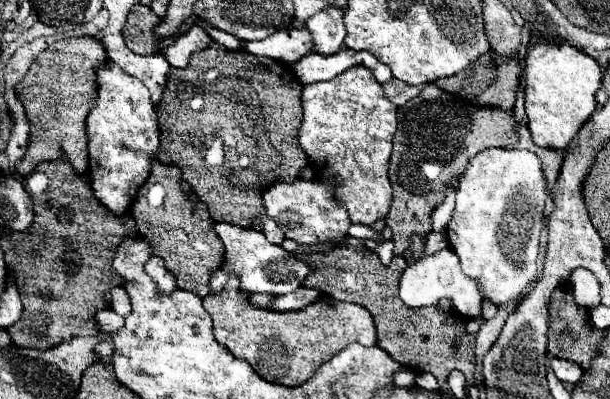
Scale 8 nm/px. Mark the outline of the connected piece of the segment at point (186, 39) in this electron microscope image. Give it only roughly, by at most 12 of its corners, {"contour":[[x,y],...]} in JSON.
{"contour":[[192,23],[162,49],[172,67],[186,67],[194,51],[208,47],[208,33]]}

